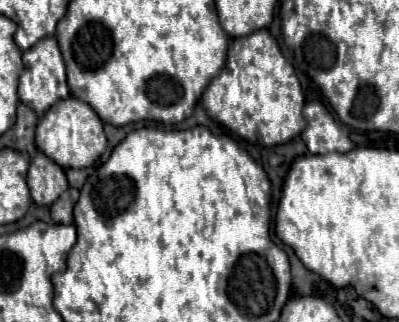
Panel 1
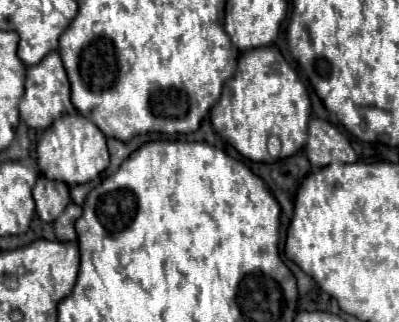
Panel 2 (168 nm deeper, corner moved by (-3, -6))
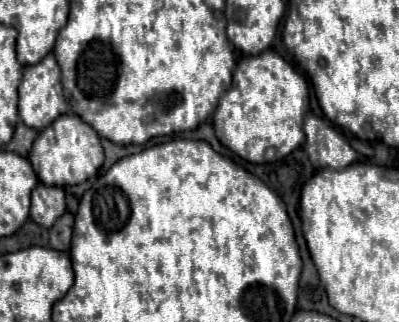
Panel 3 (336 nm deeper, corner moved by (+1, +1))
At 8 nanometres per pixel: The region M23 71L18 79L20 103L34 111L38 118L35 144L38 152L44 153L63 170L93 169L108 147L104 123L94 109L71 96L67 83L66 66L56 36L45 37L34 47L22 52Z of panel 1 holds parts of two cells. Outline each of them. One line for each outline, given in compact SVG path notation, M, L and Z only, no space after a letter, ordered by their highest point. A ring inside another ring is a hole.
M56 36L45 37L34 47L22 52L23 71L18 79L18 98L20 103L43 116L57 101L71 96L67 83L66 66Z
M73 96L57 101L43 116L38 118L34 139L38 152L44 153L63 170L93 169L91 165L93 163L94 167L97 165L99 157L108 147L104 123L101 122L99 115L90 105Z

